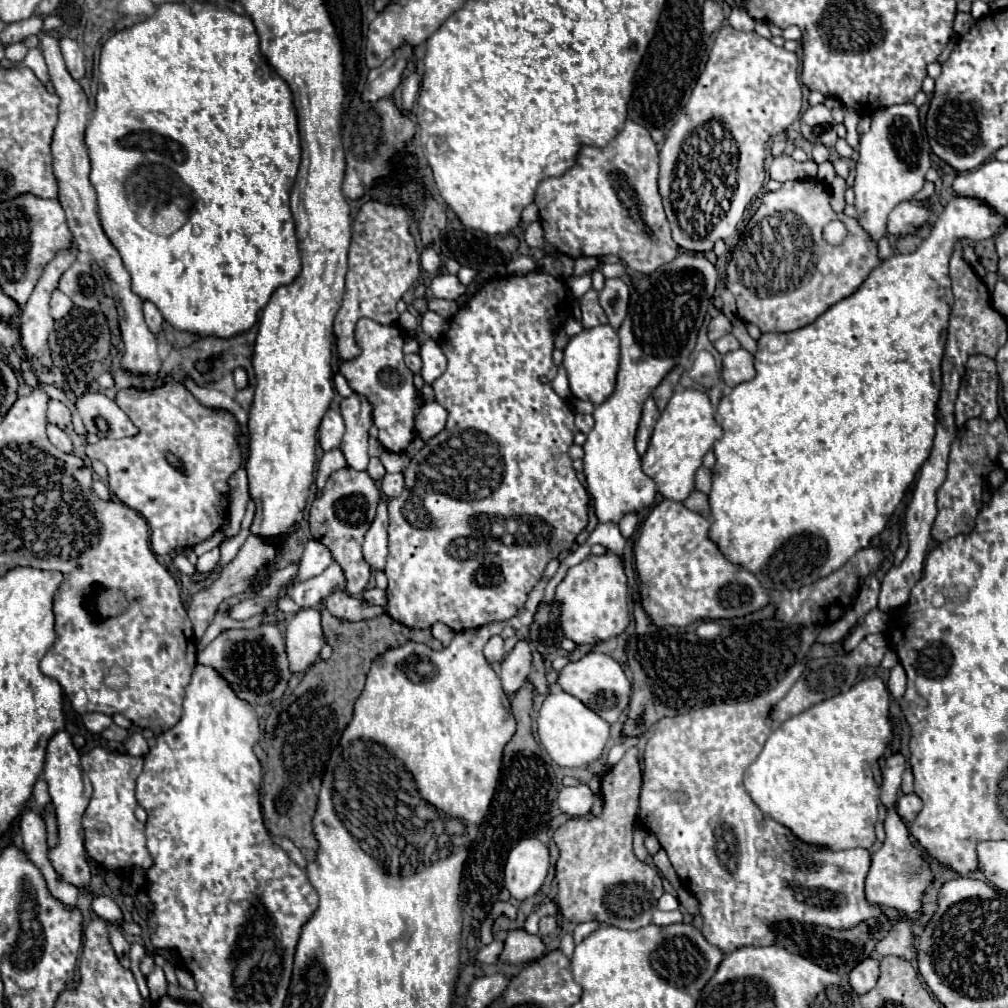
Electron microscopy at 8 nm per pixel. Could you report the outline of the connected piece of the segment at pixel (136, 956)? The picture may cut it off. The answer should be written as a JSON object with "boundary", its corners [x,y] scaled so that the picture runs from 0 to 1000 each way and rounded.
{"boundary":[[[132,937],[132,938],[130,938],[130,942],[128,942],[129,962],[132,967],[134,967],[136,976],[138,976],[140,988],[142,988],[142,990],[148,990],[146,974],[144,974],[144,970],[142,970],[142,966],[138,960],[138,956],[142,948],[144,948],[144,940],[142,940],[140,937]]]}

